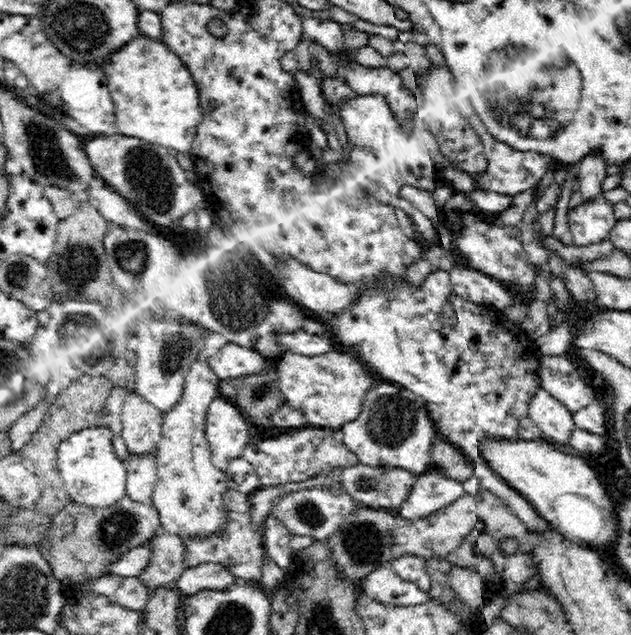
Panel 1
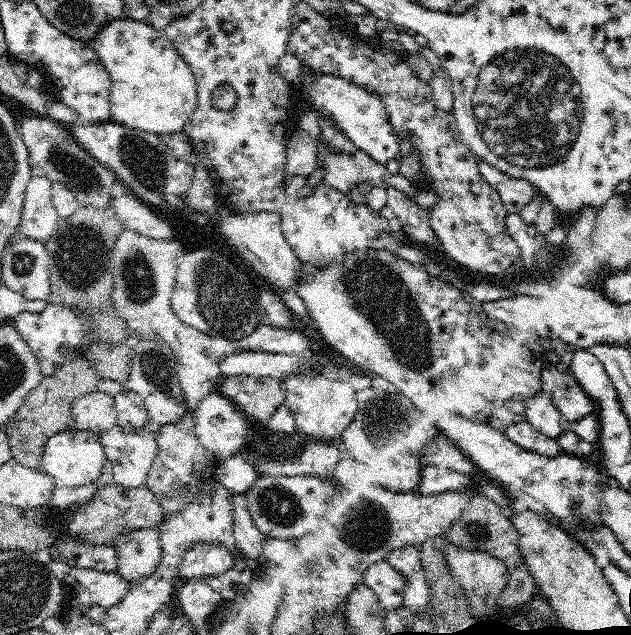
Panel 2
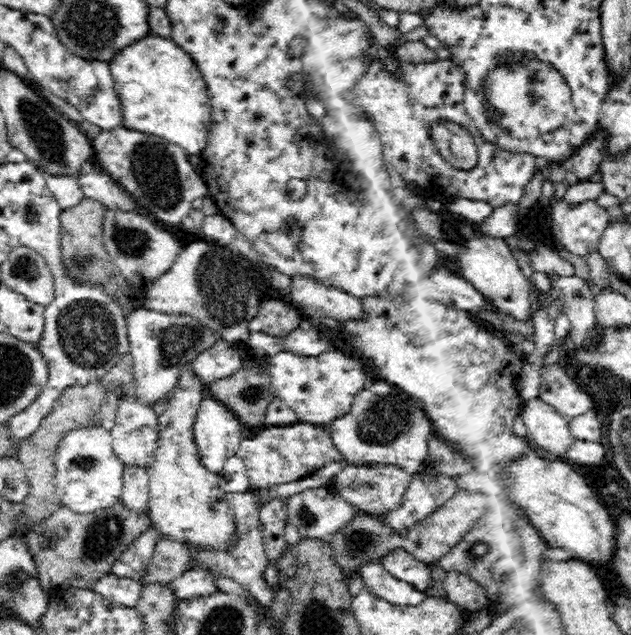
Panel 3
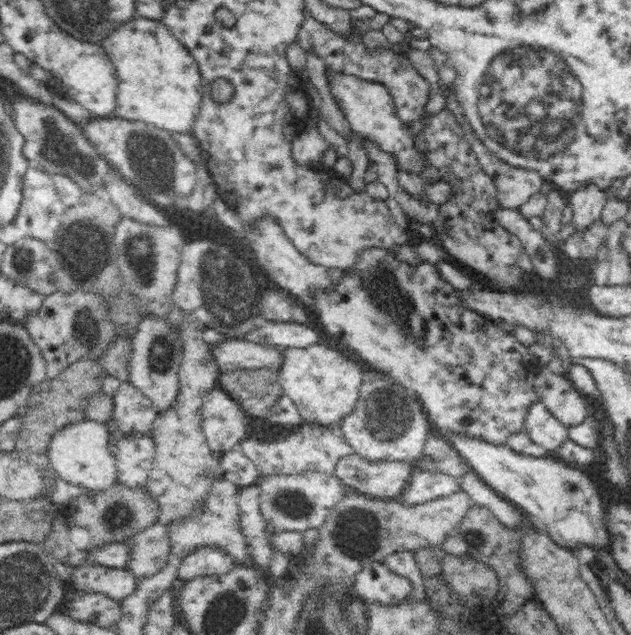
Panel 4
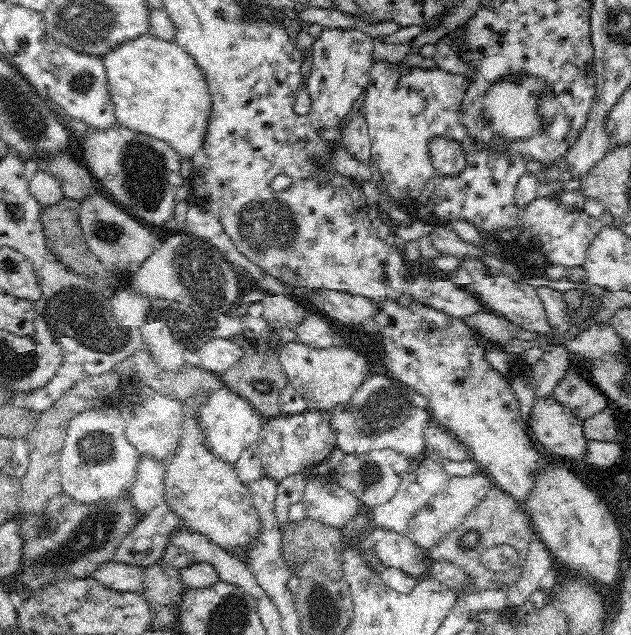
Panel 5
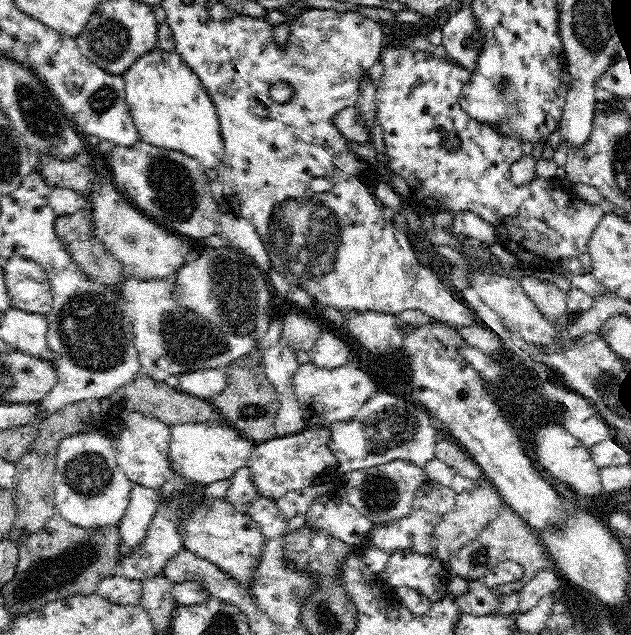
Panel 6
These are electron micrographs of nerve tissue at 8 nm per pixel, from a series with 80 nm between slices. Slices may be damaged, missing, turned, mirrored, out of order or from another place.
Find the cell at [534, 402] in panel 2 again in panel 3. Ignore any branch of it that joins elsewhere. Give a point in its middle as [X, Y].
[544, 425]

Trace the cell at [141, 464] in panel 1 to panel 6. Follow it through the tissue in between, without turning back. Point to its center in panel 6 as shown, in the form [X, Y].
[144, 503]

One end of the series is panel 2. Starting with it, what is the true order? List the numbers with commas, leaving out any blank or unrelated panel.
2, 4, 1, 3, 5, 6

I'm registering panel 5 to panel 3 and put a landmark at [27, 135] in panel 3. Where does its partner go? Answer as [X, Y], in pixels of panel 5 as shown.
[14, 129]

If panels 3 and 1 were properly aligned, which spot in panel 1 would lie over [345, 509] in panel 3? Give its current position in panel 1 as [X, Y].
[350, 509]

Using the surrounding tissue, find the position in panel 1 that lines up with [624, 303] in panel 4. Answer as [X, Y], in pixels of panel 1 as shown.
[628, 288]

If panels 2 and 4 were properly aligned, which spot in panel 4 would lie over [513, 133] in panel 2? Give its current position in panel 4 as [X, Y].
[518, 127]

